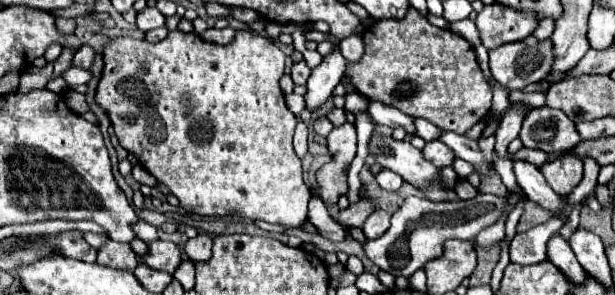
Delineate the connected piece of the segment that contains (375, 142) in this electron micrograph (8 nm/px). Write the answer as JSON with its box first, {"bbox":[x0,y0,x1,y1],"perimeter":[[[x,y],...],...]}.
{"bbox":[369,132,457,202],"perimeter":[[[373,132],[371,138],[369,138],[369,154],[373,156],[373,160],[375,160],[377,164],[381,164],[383,168],[399,174],[405,182],[413,184],[415,188],[423,190],[429,200],[435,200],[435,202],[441,202],[441,200],[457,200],[457,194],[455,194],[455,192],[447,192],[445,188],[441,188],[441,186],[437,184],[437,172],[439,172],[439,170],[437,170],[433,164],[429,164],[429,162],[421,156],[421,150],[413,148],[409,142],[397,142],[397,140],[391,138],[391,136]]]}

